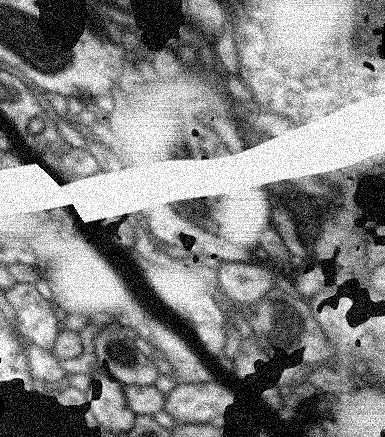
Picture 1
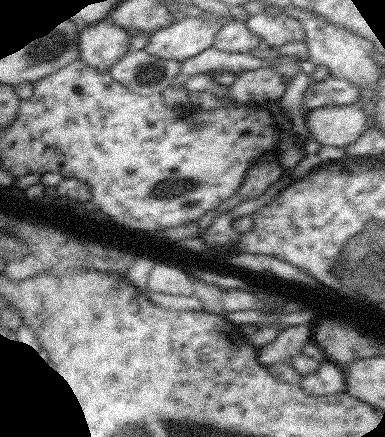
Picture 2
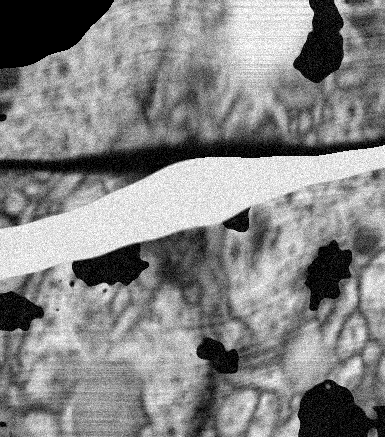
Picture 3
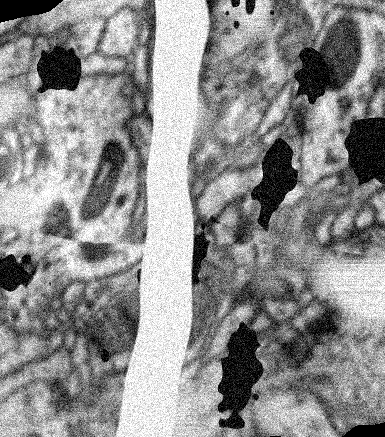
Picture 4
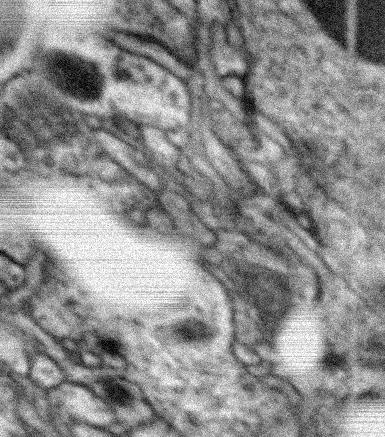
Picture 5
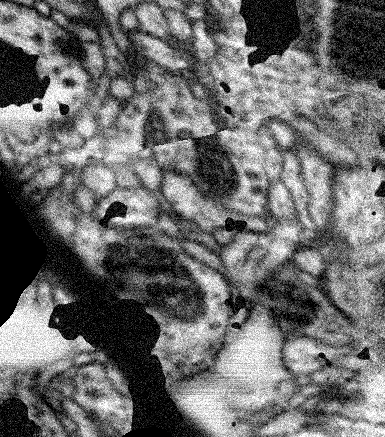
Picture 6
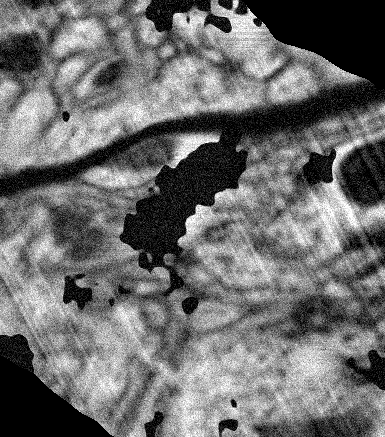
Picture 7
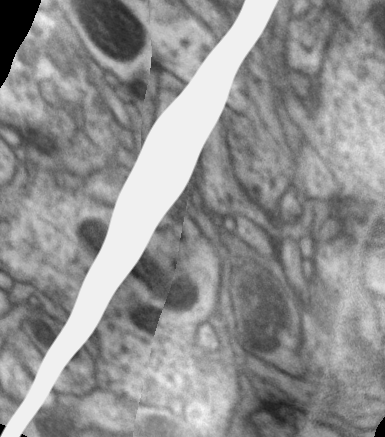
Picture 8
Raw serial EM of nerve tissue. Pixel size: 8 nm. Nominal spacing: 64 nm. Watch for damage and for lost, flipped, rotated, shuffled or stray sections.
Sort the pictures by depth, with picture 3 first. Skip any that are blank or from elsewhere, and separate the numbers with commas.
3, 2, 5, 4, 8, 7, 1, 6

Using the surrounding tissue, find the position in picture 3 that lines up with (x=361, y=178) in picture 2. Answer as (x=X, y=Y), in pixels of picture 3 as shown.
(x=184, y=426)

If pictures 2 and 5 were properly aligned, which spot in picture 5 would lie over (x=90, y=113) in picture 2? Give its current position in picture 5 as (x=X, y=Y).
(x=195, y=399)

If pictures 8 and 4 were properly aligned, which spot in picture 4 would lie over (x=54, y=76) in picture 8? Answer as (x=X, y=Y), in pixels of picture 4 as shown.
(x=276, y=39)

